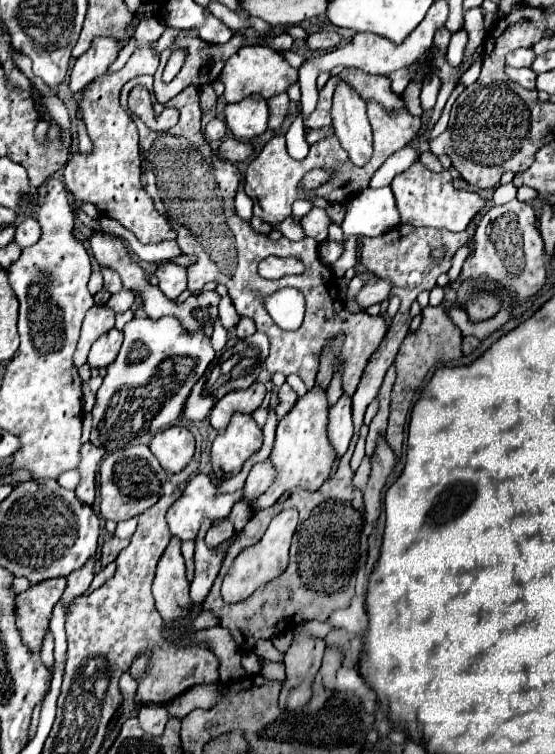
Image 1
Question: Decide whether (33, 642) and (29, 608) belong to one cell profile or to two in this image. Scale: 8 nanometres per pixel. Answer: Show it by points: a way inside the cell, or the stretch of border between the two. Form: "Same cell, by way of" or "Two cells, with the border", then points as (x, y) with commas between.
Same cell, by way of (28, 625)

